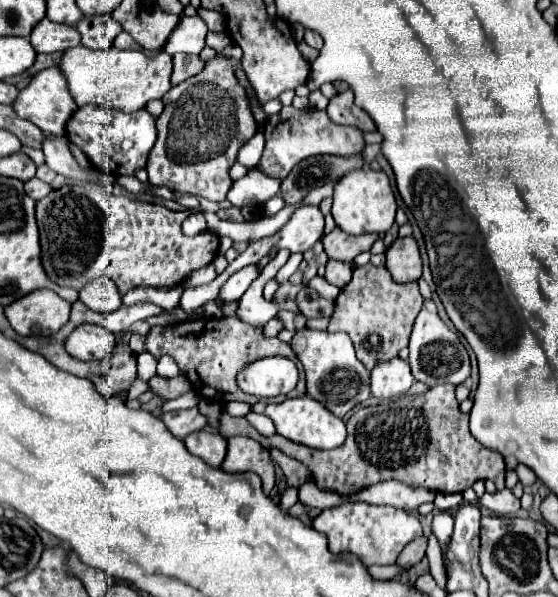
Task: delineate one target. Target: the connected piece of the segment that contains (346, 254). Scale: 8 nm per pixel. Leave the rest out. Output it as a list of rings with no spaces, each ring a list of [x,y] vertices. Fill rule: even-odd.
[[[336,226],[332,232],[322,236],[322,244],[324,244],[324,252],[328,254],[328,258],[352,262],[360,252],[368,252],[376,238],[378,238],[378,234],[352,236]]]

